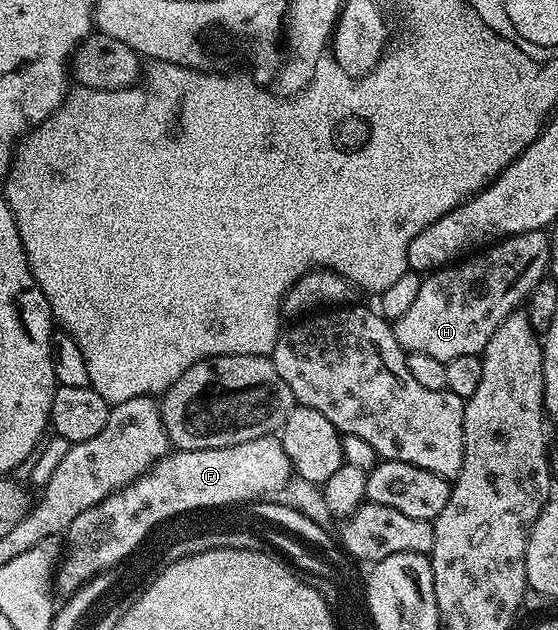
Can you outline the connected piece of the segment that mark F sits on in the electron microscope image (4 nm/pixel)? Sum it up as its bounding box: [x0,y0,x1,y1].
[54,434,292,596]

